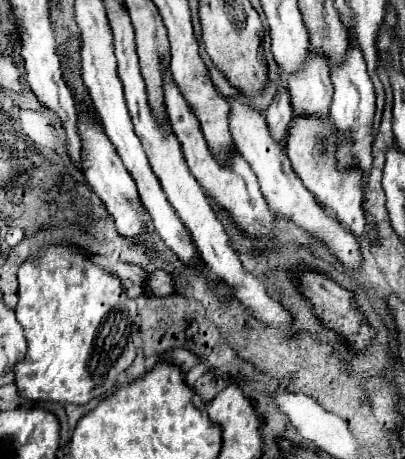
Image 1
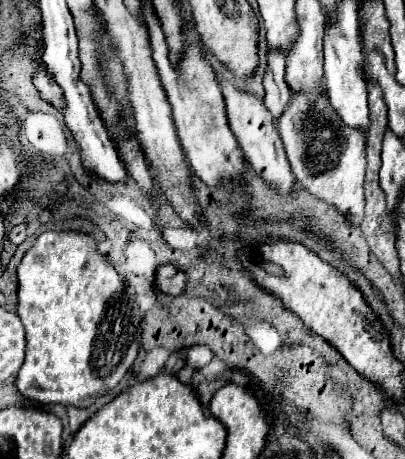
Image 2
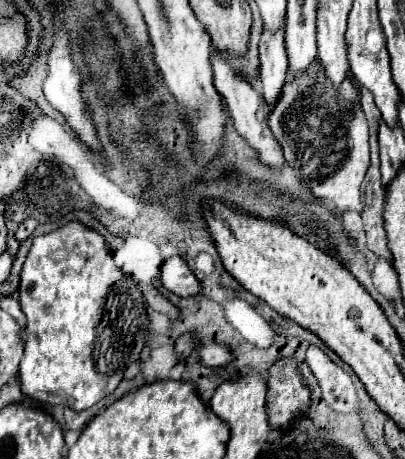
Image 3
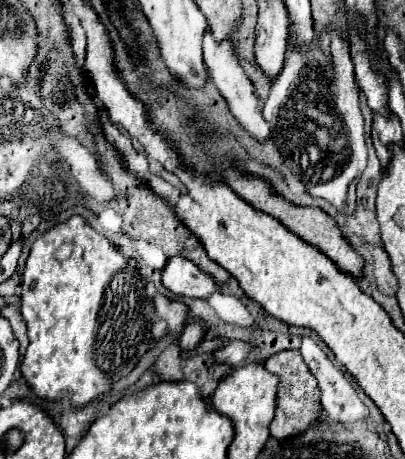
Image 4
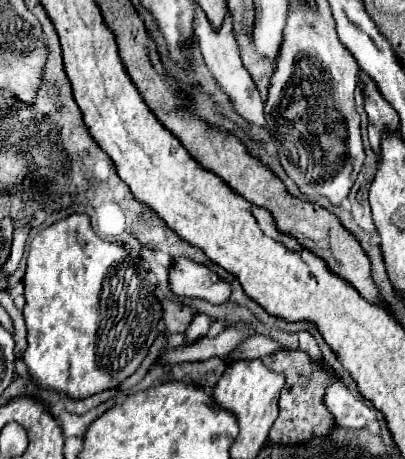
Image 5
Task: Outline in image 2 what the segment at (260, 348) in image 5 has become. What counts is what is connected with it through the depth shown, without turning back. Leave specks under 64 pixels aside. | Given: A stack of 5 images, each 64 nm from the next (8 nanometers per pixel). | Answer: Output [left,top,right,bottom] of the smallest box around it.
[186,346,214,368]

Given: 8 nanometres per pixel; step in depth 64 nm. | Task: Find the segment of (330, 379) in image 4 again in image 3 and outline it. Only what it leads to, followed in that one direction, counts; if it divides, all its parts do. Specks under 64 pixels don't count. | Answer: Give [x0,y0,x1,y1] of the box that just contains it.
[306,346,360,414]

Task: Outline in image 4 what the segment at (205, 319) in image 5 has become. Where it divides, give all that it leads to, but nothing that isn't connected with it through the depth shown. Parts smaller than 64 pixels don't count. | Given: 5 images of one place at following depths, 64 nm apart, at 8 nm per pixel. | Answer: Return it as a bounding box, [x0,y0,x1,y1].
[180,320,204,350]

